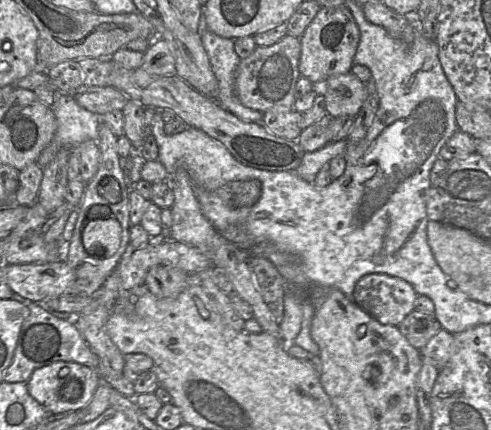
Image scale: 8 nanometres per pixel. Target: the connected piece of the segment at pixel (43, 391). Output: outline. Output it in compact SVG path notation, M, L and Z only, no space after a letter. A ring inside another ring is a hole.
M57 361L33 371L26 382L30 396L42 405L49 414L78 411L92 398L101 383L98 371L76 362Z

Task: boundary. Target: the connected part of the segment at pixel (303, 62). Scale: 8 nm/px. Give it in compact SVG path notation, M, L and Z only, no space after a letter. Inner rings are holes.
M345 4L331 8L321 7L299 39L301 42L298 64L300 76L307 78L315 86L322 86L328 78L351 71L360 31Z

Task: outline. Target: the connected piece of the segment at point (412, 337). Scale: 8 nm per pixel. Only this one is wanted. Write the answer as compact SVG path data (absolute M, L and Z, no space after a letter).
M412 310L397 328L408 343L419 350L440 331L441 325L435 315Z

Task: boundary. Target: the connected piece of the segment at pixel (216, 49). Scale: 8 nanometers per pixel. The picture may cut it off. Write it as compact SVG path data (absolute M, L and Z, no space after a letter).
M203 10L198 33L218 81L217 102L245 121L263 124L263 113L244 106L236 95L236 70L241 59L235 52L235 40L210 31L205 23Z

